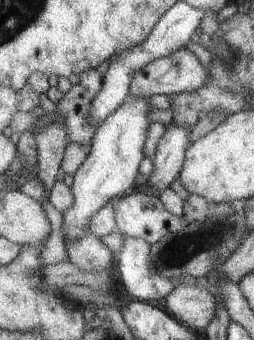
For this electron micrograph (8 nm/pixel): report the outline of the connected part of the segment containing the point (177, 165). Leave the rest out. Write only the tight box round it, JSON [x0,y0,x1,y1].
[140,126,190,196]

